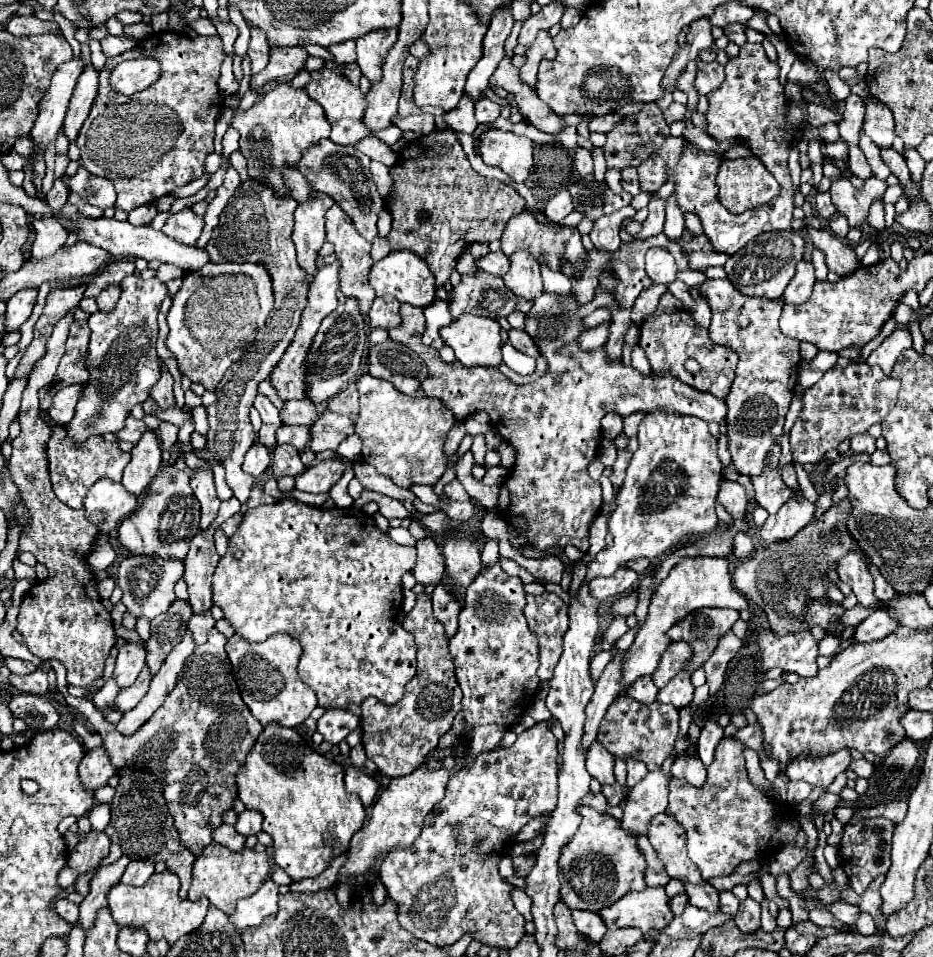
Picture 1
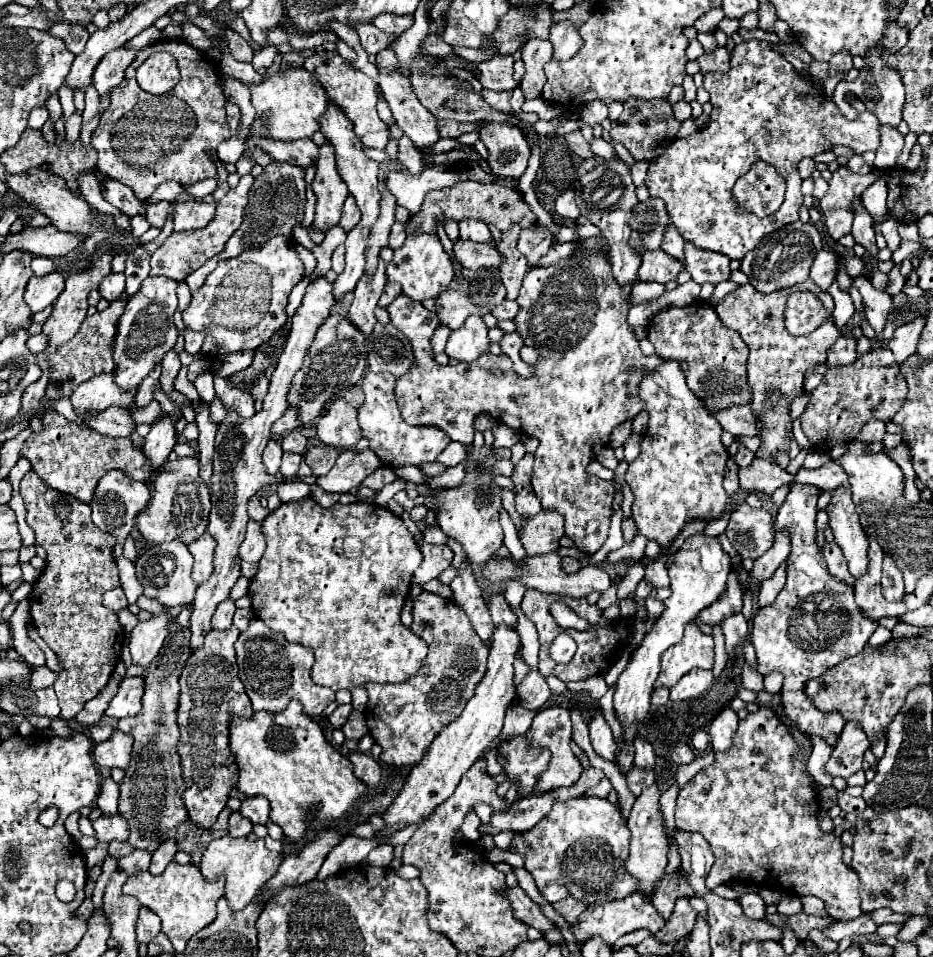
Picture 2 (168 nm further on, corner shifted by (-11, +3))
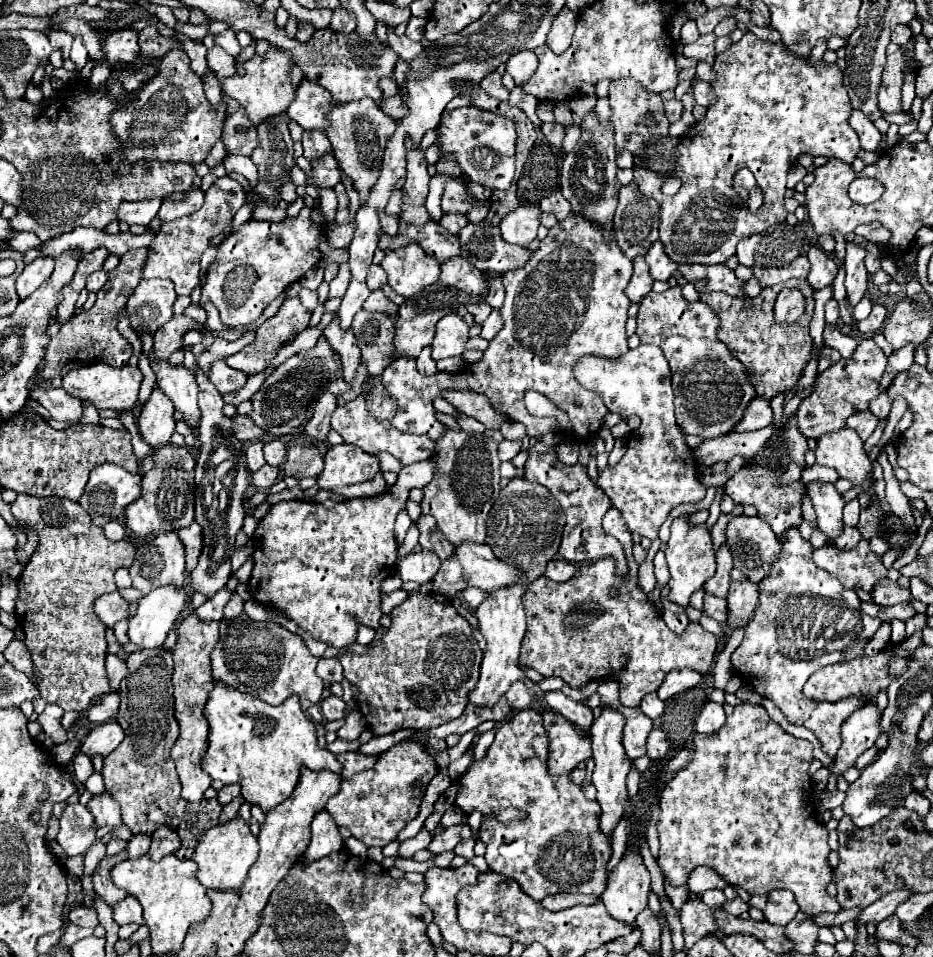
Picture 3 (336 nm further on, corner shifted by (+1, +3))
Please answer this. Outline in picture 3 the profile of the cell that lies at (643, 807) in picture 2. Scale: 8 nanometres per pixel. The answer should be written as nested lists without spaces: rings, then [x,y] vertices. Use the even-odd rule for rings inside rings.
[[[629,846],[625,858],[609,874],[607,890],[601,900],[617,922],[635,924],[641,910],[647,908],[647,894],[651,890],[651,878],[643,864],[643,858]]]

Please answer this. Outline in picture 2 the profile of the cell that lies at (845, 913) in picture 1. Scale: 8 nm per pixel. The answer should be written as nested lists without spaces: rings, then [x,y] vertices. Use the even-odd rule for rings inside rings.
[[[879,908],[879,910],[873,910],[873,912],[869,912],[869,916],[873,918],[873,922],[875,922],[875,924],[883,924],[883,922],[903,924],[903,922],[907,920],[907,916],[905,916],[905,914],[897,914],[897,912],[889,910],[889,908]]]

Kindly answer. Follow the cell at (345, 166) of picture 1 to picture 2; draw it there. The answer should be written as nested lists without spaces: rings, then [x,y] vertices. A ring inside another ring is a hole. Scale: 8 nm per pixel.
[[[249,136],[247,140],[249,146],[257,144],[261,150],[269,152],[277,162],[287,162],[287,164],[297,164],[299,168],[309,168],[317,166],[317,156],[319,156],[319,146],[313,140],[293,140],[293,142],[281,142],[281,140],[271,140],[271,138],[257,138]]]

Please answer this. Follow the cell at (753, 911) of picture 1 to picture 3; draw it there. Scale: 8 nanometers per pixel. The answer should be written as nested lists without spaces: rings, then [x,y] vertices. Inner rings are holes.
[[[739,896],[735,900],[731,900],[731,902],[725,902],[721,908],[725,908],[725,912],[729,912],[733,916],[739,916],[739,914],[743,914],[743,912],[749,910],[749,906]]]

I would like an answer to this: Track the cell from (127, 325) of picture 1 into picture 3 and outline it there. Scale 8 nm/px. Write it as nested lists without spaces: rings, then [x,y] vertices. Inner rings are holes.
[[[141,280],[127,302],[129,322],[137,336],[155,334],[173,316],[177,294],[169,280]]]

